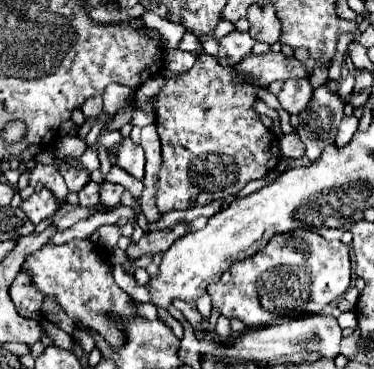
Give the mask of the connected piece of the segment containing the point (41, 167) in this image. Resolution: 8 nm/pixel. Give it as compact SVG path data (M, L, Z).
M38 163L30 174L29 185L35 188L37 182L42 183L53 193L59 208L67 202L67 186L57 168L52 165Z

